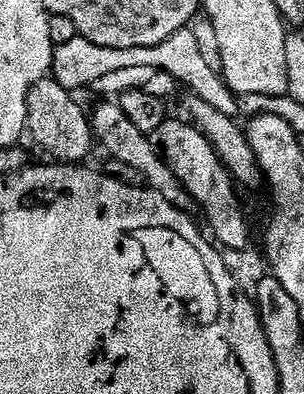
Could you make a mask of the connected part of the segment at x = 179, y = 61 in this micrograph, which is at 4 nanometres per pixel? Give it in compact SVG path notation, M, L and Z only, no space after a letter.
M185 27L179 32L175 32L173 36L168 37L167 40L161 41L157 45L151 46L139 46L137 48L123 48L123 49L113 49L113 48L103 48L102 46L96 46L94 42L87 41L83 37L75 37L71 40L65 42L62 46L56 47L53 51L53 68L51 71L52 77L55 82L60 84L65 90L70 92L77 92L80 86L87 86L87 88L92 87L94 82L99 80L101 76L106 76L108 72L114 72L116 70L122 70L122 68L132 68L132 67L146 67L150 65L151 68L157 71L165 71L177 79L178 83L182 87L190 86L192 93L196 97L207 100L208 102L213 102L215 96L213 95L213 82L215 82L215 76L206 65L205 59L202 58L201 51L199 49L198 41L195 40L195 32L192 28Z

